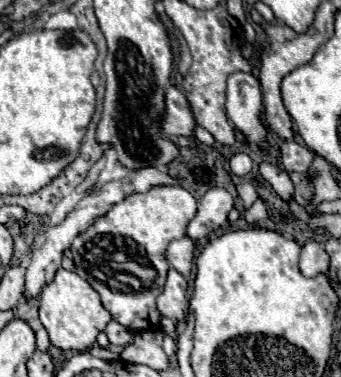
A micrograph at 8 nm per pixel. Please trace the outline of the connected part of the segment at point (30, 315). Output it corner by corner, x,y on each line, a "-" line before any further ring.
20,301
18,307
16,307
16,315
18,319
26,321
26,323
34,323
38,319
38,301

